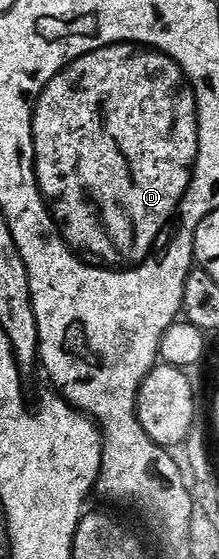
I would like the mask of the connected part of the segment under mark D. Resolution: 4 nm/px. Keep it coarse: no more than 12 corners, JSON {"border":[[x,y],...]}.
{"border":[[104,46],[33,109],[78,254],[154,253],[199,152],[166,54]]}

